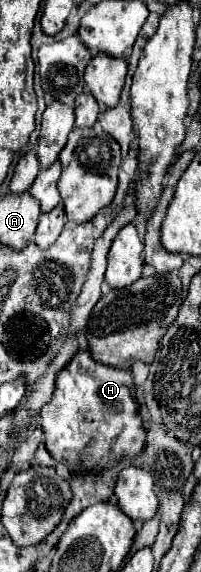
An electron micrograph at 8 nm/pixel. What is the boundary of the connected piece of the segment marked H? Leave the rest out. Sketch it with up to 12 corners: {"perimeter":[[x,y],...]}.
{"perimeter":[[77,351],[41,409],[71,471],[145,447],[131,373]]}

